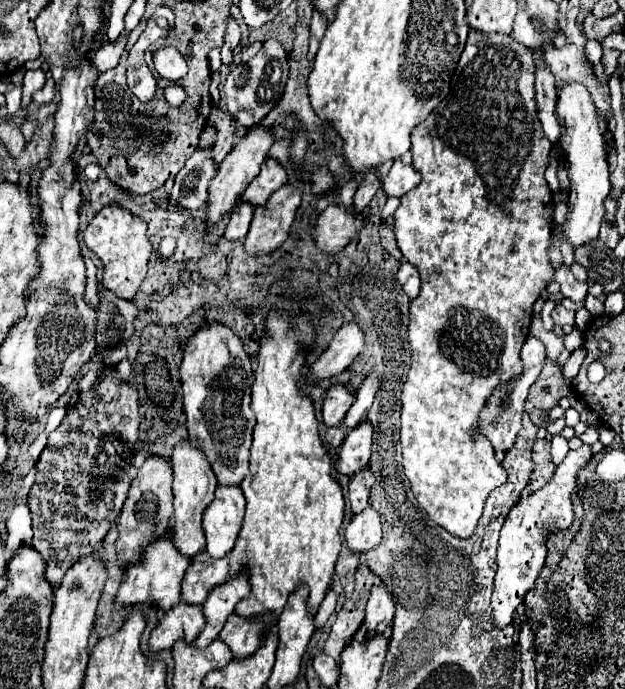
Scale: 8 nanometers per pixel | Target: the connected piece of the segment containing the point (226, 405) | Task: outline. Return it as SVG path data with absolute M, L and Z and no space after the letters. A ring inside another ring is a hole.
M215 322L203 326L185 346L181 362L183 382L183 410L187 414L189 440L203 448L211 470L217 476L217 484L239 486L249 474L249 450L251 434L255 426L255 414L249 406L253 378L253 362L243 350L243 342L233 330Z

